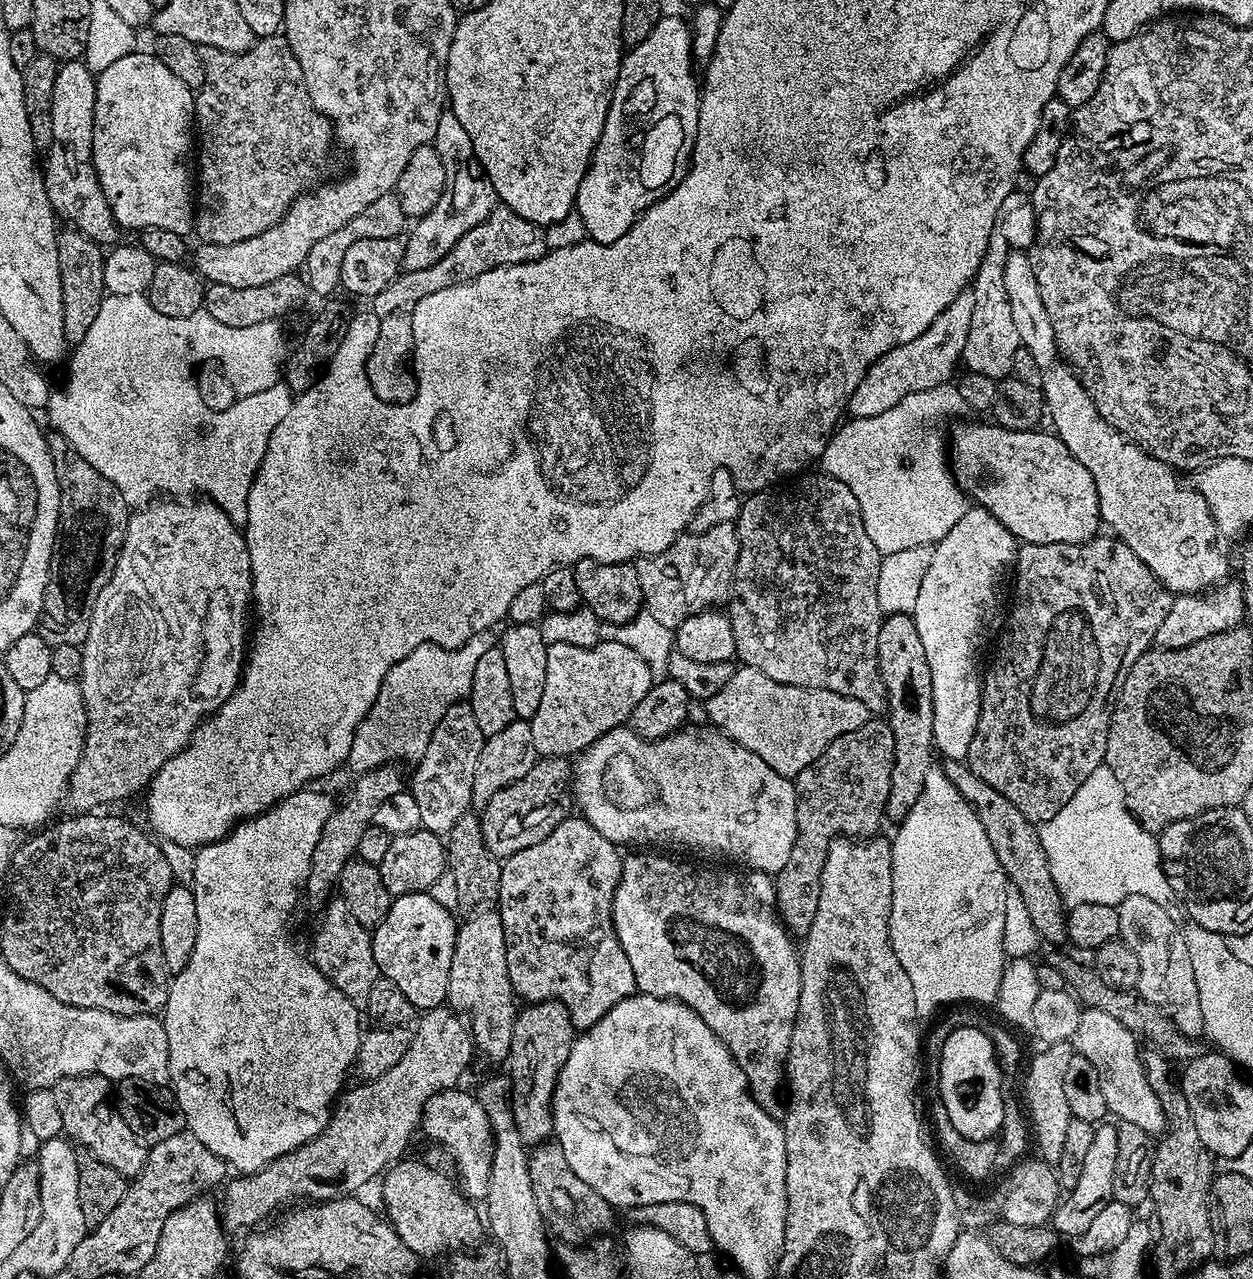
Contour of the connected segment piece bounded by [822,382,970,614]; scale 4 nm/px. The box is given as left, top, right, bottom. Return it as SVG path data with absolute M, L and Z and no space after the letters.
M949 382L939 384L930 390L918 390L918 394L906 394L906 398L902 398L898 402L898 406L890 406L890 410L883 411L882 414L874 414L870 418L852 418L847 422L841 423L836 431L828 437L828 445L822 457L823 471L827 475L838 478L838 482L846 482L846 486L850 486L850 490L854 494L854 498L858 498L858 506L862 514L862 522L866 526L866 534L870 534L870 542L874 542L874 546L878 546L878 550L882 554L887 554L881 559L880 569L878 570L878 606L881 613L891 614L894 612L911 613L914 610L914 602L918 602L918 590L922 590L922 578L926 575L926 566L930 566L930 558L932 557L933 546L946 534L950 534L954 522L958 522L958 518L962 518L962 514L966 514L970 507L970 501L961 488L956 485L956 479L952 477L950 467L950 456L946 451L946 432L940 427L943 426L944 420L948 420L951 416L965 415L966 409L959 396L955 383Z

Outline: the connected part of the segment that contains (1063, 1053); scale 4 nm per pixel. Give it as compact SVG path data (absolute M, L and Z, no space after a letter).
M1071 1043L1046 1044L1039 1049L1041 1052L1027 1061L1028 1073L1024 1076L1024 1096L1022 1104L1026 1109L1027 1123L1030 1125L1031 1135L1034 1137L1034 1144L1040 1147L1039 1155L1047 1160L1049 1164L1056 1165L1062 1158L1062 1146L1066 1143L1066 1130L1070 1127L1070 1122L1074 1117L1070 1114L1070 1105L1066 1103L1066 1090L1062 1086L1066 1083L1066 1065L1070 1063L1070 1058L1074 1054Z

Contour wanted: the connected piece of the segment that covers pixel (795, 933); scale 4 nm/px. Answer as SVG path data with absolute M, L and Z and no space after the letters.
M870 718L858 730L850 734L842 734L842 738L834 738L802 770L794 777L796 785L796 841L794 850L790 850L790 862L775 877L776 910L785 928L793 937L803 938L810 930L810 922L814 922L814 914L818 910L818 890L822 878L822 866L828 853L828 847L837 838L871 838L881 831L880 823L885 823L888 795L890 794L890 778L894 762L894 730L887 719Z

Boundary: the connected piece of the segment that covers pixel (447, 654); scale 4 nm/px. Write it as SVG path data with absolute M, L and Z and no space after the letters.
M489 630L474 634L474 638L457 648L423 644L418 646L418 650L410 650L410 654L395 664L390 674L386 674L374 706L356 728L347 767L359 774L383 764L404 762L400 760L420 760L422 754L426 754L426 746L430 746L430 734L434 734L434 726L438 726L442 714L471 693L478 658L497 644L497 633Z

